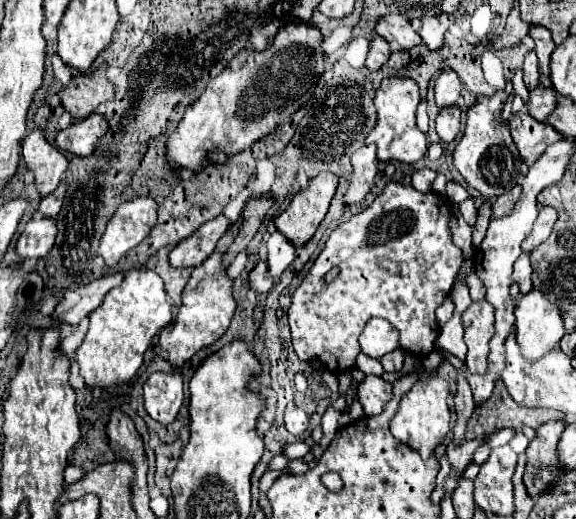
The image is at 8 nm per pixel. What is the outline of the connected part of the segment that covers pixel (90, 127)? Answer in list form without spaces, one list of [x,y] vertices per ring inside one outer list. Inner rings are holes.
[[[90,114],[84,120],[74,120],[68,130],[60,130],[56,136],[56,146],[70,150],[76,156],[92,156],[106,134],[108,120],[102,114]]]

